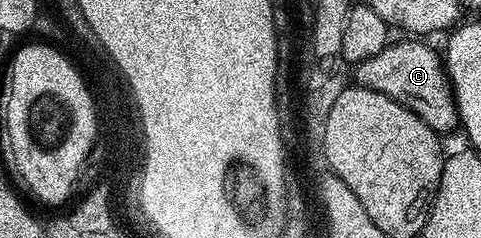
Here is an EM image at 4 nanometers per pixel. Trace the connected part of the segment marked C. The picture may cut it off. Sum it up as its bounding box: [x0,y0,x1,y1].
[355,40,457,136]

